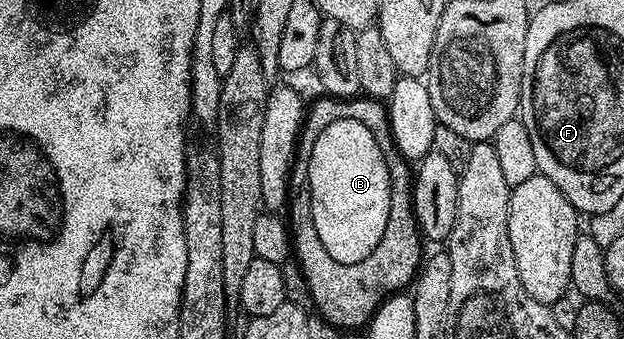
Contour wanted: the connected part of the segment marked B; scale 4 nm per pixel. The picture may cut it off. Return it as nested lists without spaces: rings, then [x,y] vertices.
[[[354,118],[330,122],[330,126],[318,134],[314,150],[306,158],[306,171],[314,230],[318,230],[318,238],[322,246],[326,246],[326,254],[330,254],[336,264],[362,262],[374,250],[374,246],[382,242],[382,230],[386,230],[386,222],[390,218],[390,174],[382,158],[382,150],[378,150],[378,142],[374,142],[374,134],[370,134],[370,130],[366,130],[366,126]]]

